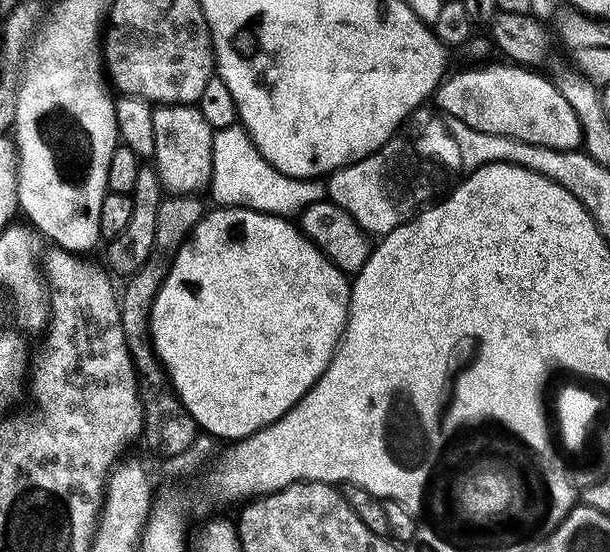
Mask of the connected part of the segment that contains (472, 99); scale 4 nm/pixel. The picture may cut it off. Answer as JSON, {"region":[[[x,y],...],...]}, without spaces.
{"region":[[[502,63],[483,64],[456,76],[448,75],[435,90],[434,107],[486,134],[507,135],[533,146],[549,146],[549,150],[576,151],[583,143],[581,122],[573,114],[573,106],[565,102],[565,94],[561,94],[554,79],[546,80],[539,70],[527,66]]]}

